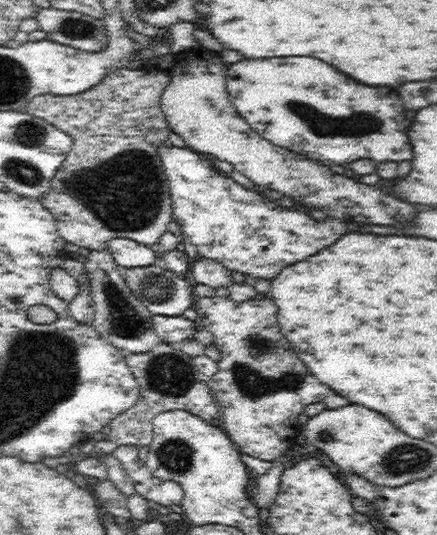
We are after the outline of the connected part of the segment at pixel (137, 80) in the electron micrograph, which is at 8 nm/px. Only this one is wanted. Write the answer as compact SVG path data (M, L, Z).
M120 68L109 75L103 76L102 80L95 84L92 88L79 92L70 96L56 96L55 94L42 94L30 100L24 110L32 116L47 120L50 124L62 131L68 133L73 140L72 150L68 152L64 162L58 167L54 178L51 180L51 185L48 192L45 192L41 197L41 204L54 215L56 219L56 228L60 236L66 242L72 242L79 248L86 248L90 250L104 250L107 248L109 240L115 238L129 238L136 242L151 245L156 247L161 239L161 236L168 231L168 225L174 217L173 202L171 199L170 185L163 162L158 154L158 145L172 145L168 141L168 134L170 128L166 115L161 109L161 98L165 91L166 85L170 82L170 76L164 72L140 72L140 70L128 70L128 68Z

